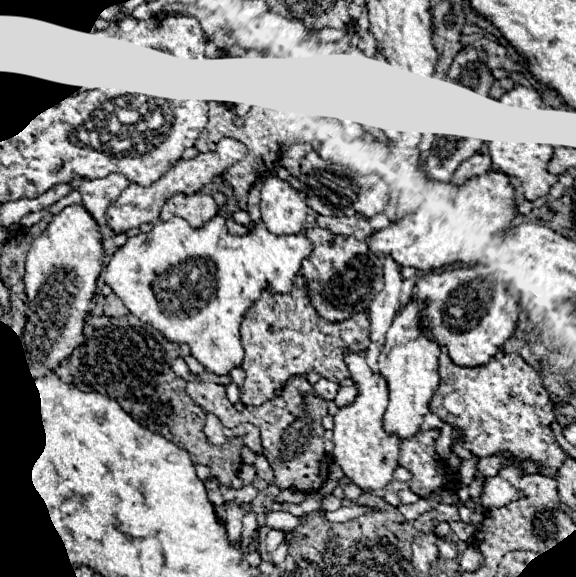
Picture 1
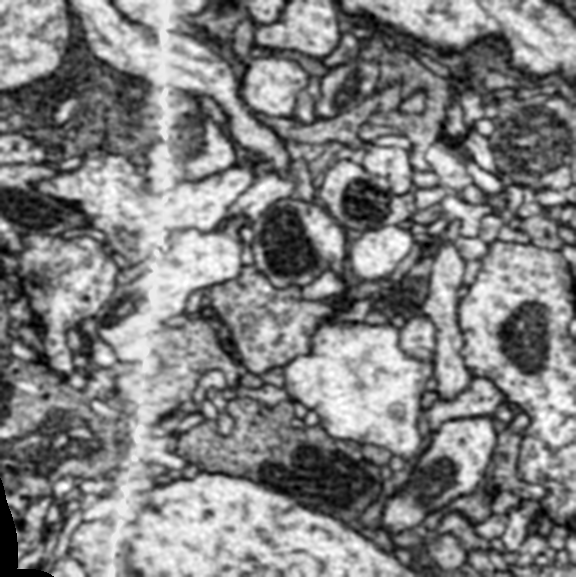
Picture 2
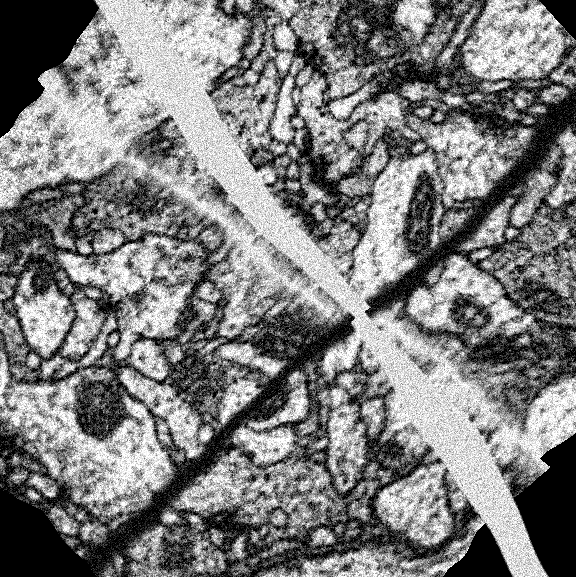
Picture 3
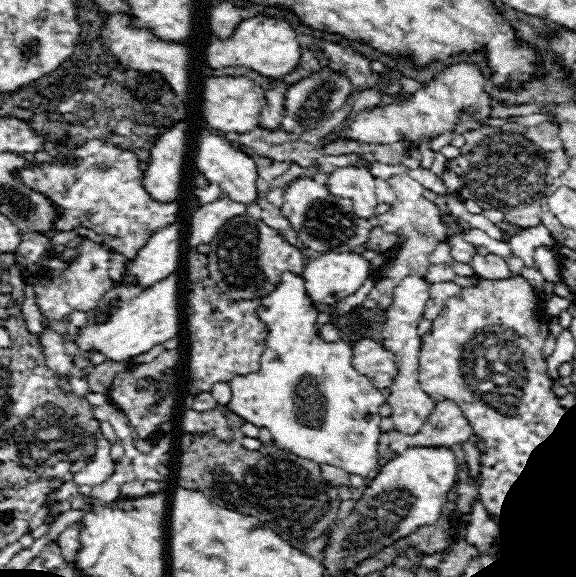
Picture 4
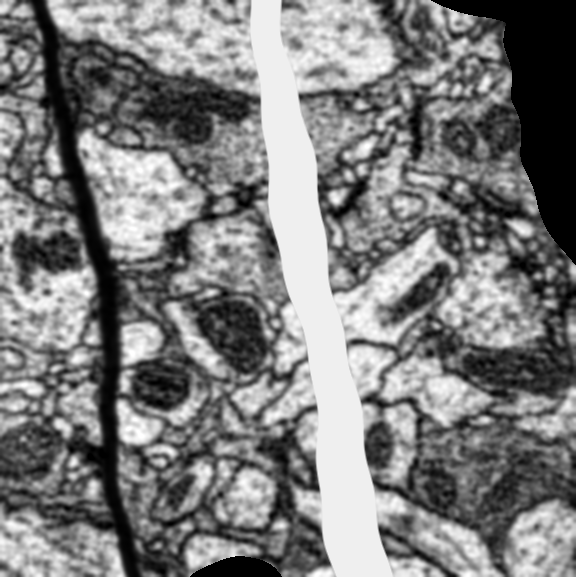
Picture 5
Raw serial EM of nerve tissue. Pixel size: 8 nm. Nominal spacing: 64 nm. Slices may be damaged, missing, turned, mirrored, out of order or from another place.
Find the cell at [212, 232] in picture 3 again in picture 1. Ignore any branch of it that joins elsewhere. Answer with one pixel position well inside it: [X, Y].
[288, 421]

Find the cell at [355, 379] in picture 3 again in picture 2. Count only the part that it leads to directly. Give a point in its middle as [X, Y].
[303, 179]

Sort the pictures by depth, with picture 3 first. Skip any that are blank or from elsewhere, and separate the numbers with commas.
3, 5, 2, 4, 1

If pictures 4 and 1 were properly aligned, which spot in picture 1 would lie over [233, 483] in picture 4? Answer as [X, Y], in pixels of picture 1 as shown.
[155, 405]

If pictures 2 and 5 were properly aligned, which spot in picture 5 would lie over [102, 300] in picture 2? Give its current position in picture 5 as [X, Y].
[454, 285]

